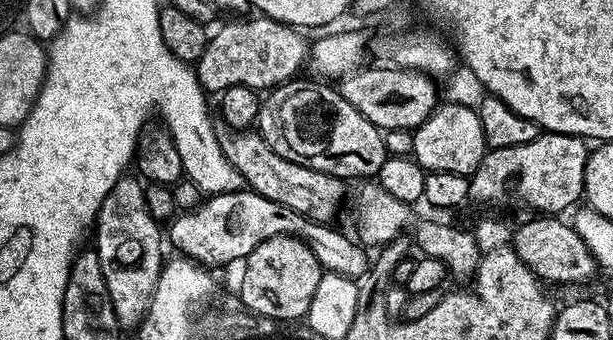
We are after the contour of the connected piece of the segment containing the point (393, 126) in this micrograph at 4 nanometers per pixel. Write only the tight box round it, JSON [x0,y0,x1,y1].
[338,67,438,131]

